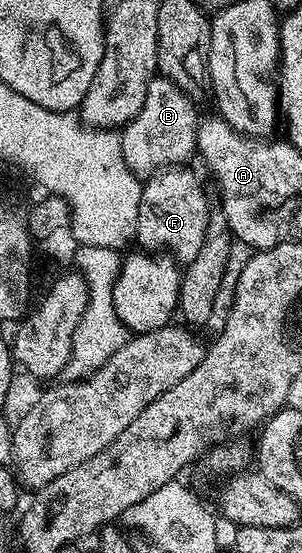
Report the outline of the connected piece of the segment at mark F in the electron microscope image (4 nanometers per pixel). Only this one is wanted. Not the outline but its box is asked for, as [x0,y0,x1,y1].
[137,167,212,263]

